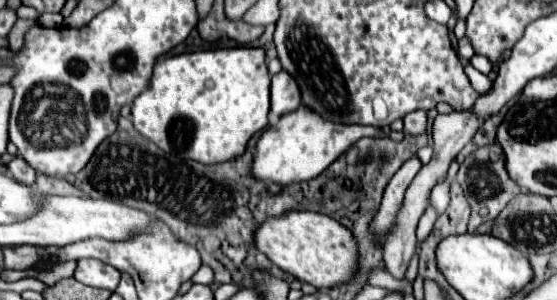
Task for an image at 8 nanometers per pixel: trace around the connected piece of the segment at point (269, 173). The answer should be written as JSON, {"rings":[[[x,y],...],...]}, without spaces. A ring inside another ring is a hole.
{"rings":[[[299,106],[295,112],[281,116],[275,126],[269,126],[257,140],[255,156],[249,166],[249,176],[261,182],[275,182],[281,186],[317,178],[329,164],[333,164],[359,138],[385,138],[385,132],[375,126],[343,126],[319,118],[315,112]]]}

